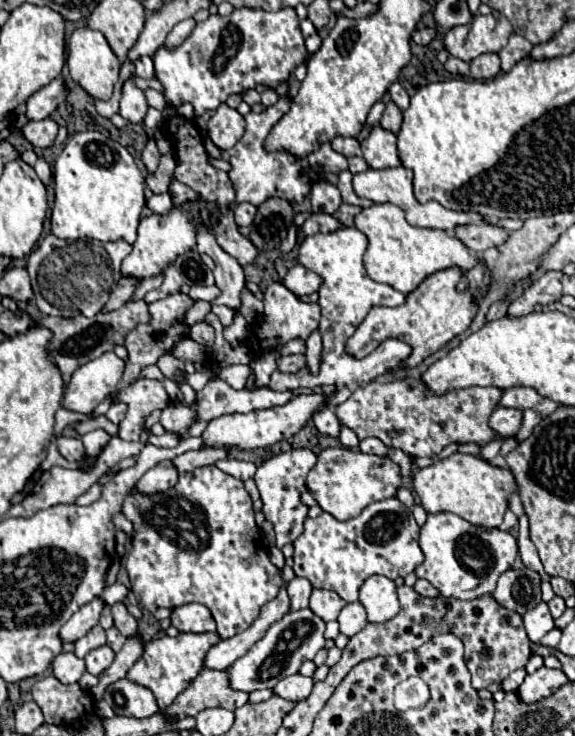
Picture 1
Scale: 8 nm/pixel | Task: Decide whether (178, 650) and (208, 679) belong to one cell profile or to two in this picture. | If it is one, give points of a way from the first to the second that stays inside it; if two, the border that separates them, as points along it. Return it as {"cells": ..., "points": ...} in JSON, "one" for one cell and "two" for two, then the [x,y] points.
{"cells":"two","points":[[164,711],[188,688],[205,667]]}

